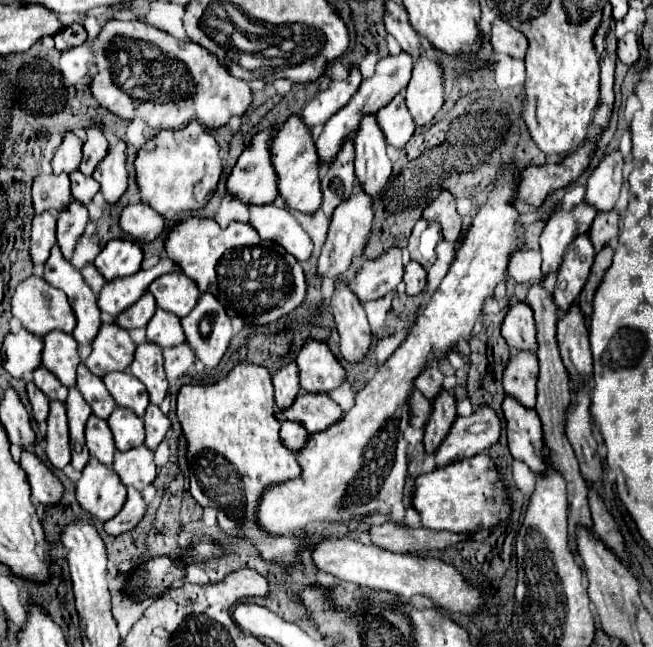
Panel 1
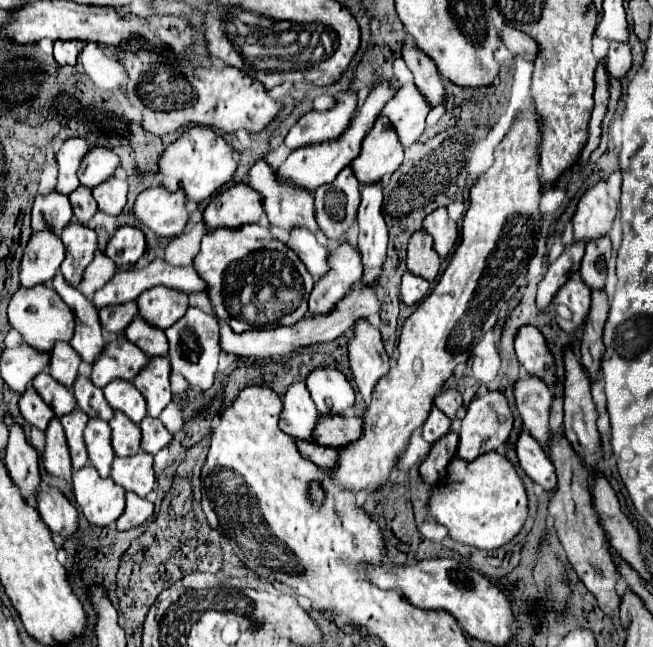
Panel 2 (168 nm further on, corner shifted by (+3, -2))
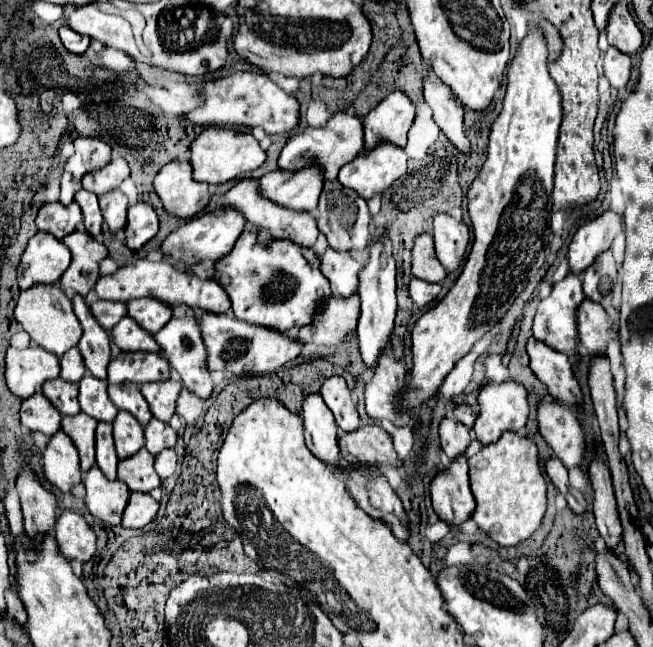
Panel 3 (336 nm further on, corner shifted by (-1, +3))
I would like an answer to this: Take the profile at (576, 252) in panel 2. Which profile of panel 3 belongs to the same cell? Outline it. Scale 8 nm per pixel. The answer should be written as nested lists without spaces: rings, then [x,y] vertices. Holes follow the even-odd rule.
[[[567,273],[559,283],[553,285],[551,295],[539,301],[535,321],[533,321],[533,337],[537,337],[539,341],[545,341],[549,347],[553,347],[569,357],[575,357],[575,353],[577,353],[577,347],[575,347],[575,341],[577,341],[575,309],[583,299],[585,299],[585,293],[581,287],[581,275]]]

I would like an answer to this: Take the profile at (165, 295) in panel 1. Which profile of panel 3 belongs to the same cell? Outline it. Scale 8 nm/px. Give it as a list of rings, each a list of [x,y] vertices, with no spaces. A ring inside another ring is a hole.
[[[145,297],[141,301],[129,301],[127,311],[127,315],[133,317],[149,333],[157,333],[173,317],[173,309],[169,309],[169,305],[157,303],[151,297]]]

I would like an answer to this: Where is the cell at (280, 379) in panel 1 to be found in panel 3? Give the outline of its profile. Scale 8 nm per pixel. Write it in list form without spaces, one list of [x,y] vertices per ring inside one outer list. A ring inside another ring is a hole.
[[[309,393],[301,405],[303,415],[303,431],[305,443],[327,465],[339,463],[339,447],[337,447],[337,423],[333,421],[333,413],[327,409],[319,393]]]

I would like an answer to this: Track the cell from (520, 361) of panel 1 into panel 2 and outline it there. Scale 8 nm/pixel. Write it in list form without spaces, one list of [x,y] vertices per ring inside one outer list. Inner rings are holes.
[[[529,376],[515,384],[515,404],[523,418],[523,426],[543,448],[547,448],[553,438],[553,430],[549,426],[553,400],[551,388],[539,378]]]

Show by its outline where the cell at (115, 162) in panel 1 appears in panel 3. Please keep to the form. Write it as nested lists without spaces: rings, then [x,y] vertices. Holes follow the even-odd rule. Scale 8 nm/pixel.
[[[115,189],[113,193],[107,193],[105,197],[99,197],[99,205],[103,211],[103,219],[105,225],[109,227],[109,231],[117,231],[125,225],[127,221],[127,195],[119,189]]]

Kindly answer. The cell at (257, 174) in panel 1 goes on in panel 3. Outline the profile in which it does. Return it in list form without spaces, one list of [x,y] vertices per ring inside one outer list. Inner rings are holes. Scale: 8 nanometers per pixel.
[[[215,207],[213,211],[207,211],[205,215],[197,217],[195,221],[187,221],[183,227],[179,227],[175,233],[171,233],[163,241],[161,247],[165,253],[171,253],[171,255],[183,259],[187,265],[193,261],[193,257],[217,261],[233,249],[233,245],[243,229],[245,229],[245,217],[241,217],[241,213],[237,213],[237,209]]]

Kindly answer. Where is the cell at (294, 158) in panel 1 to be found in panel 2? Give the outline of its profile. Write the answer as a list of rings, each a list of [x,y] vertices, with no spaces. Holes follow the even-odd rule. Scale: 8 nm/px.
[[[259,160],[249,170],[245,184],[261,194],[263,212],[265,212],[269,224],[279,226],[283,230],[293,230],[293,228],[307,228],[309,232],[317,230],[315,212],[313,212],[313,194],[305,194],[305,190],[289,190],[289,186],[277,186],[277,182],[273,182],[273,170],[269,168],[269,164],[265,160]]]

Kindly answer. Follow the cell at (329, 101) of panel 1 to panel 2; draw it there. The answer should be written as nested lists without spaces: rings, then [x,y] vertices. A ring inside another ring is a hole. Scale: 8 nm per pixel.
[[[353,92],[339,94],[339,102],[335,108],[327,112],[309,112],[305,114],[287,134],[285,146],[289,152],[321,144],[329,140],[337,140],[349,128],[353,114],[357,110],[357,96]]]

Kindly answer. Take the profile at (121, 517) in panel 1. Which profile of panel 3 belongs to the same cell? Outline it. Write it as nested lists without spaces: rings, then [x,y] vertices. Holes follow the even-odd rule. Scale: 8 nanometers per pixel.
[[[131,493],[129,503],[125,507],[123,513],[123,527],[131,527],[131,529],[139,529],[145,527],[147,523],[151,523],[155,519],[159,511],[159,501],[155,501],[149,493]]]

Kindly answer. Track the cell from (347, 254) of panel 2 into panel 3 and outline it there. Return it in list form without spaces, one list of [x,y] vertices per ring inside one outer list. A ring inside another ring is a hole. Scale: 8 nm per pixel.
[[[359,293],[353,297],[329,297],[329,305],[317,313],[317,321],[313,325],[305,325],[299,329],[297,339],[303,343],[317,343],[325,347],[335,347],[343,337],[357,327],[359,319]]]

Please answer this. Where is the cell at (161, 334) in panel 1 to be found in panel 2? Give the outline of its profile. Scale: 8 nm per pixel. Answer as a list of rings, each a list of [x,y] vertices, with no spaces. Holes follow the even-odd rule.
[[[135,318],[125,328],[125,338],[133,342],[137,348],[141,348],[147,356],[167,356],[169,344],[165,342],[165,332],[157,330],[155,326],[149,326],[143,318]]]

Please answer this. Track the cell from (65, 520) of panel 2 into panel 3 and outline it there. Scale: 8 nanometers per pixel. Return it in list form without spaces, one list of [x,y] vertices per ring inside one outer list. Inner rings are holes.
[[[59,511],[57,525],[53,529],[55,539],[59,543],[61,555],[69,561],[85,563],[95,553],[95,533],[87,525],[87,521],[73,511]]]

